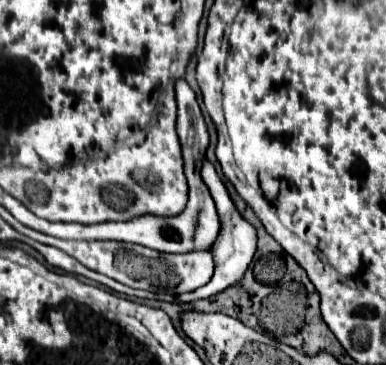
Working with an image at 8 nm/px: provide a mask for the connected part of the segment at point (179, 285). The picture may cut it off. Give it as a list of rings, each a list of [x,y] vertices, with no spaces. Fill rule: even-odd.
[[[28,227],[24,231],[24,235],[34,239],[34,241],[62,249],[64,253],[78,259],[82,265],[90,267],[92,271],[104,273],[104,275],[108,275],[108,277],[112,277],[112,279],[116,279],[128,287],[144,289],[144,291],[164,289],[172,295],[182,295],[182,293],[188,293],[188,291],[194,291],[202,285],[206,285],[212,277],[212,271],[214,271],[210,251],[194,251],[194,253],[184,253],[184,255],[164,255],[160,251],[154,251],[154,249],[148,249],[142,245],[118,243],[118,241],[64,241],[64,239],[56,239],[56,237],[48,237],[44,233],[32,231]]]

